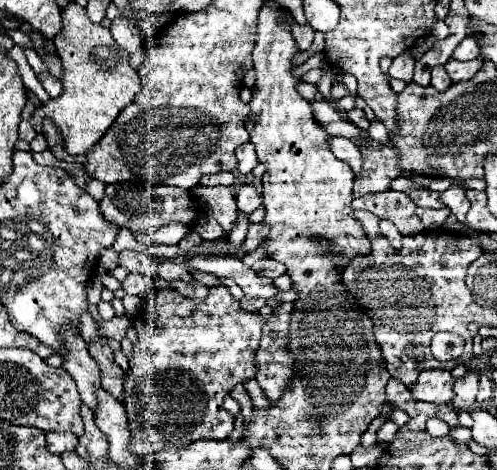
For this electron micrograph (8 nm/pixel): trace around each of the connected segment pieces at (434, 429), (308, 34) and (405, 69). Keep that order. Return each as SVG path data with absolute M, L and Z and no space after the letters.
M430 418L427 423L427 432L433 437L441 437L448 435L450 432L450 427L438 418Z
M295 24L293 26L293 34L295 34L295 38L297 38L297 46L299 46L299 50L309 50L311 48L311 44L313 44L313 28L309 28L309 26L299 26L299 24Z
M407 51L395 59L389 68L389 76L391 78L401 78L405 82L409 82L413 78L416 59Z

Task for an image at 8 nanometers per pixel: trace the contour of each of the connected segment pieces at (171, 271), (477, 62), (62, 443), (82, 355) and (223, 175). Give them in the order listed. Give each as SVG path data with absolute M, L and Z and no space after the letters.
M163 260L161 262L161 270L159 270L159 278L173 282L173 280L191 280L191 272L187 268L183 268L183 264L171 262L171 260Z
M473 58L473 60L449 60L447 64L445 64L445 70L447 70L447 74L449 74L449 78L453 80L453 82L461 82L461 80L469 80L469 78L473 78L473 74L481 68L481 58Z
M45 432L45 440L47 440L47 450L51 454L63 454L67 450L75 450L79 442L73 432Z
M69 334L69 362L63 362L63 368L77 382L83 404L87 404L93 412L97 412L97 390L101 388L101 372L97 370L97 362L89 356L81 334Z
M217 172L213 176L203 176L201 178L201 184L205 184L205 186L219 186L219 184L229 186L233 182L235 182L235 174L233 172Z

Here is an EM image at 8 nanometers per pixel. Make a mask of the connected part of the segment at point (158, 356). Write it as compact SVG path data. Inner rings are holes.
M155 286L149 290L147 296L147 310L143 316L139 316L135 320L135 328L139 332L139 342L133 346L135 356L133 356L133 364L127 372L127 382L125 382L125 408L127 408L127 418L129 418L129 428L133 432L133 442L131 442L131 450L135 454L153 454L153 452L161 452L161 450L169 450L169 448L183 448L189 446L195 440L227 440L235 428L235 418L223 408L223 398L237 386L243 384L249 378L255 378L257 372L257 350L259 350L259 340L261 340L261 332L263 332L263 324L265 318L259 312L247 312L239 306L239 300L235 300L229 292L227 286L213 286L207 294L207 298L203 300L191 300L191 298L183 298L181 302L177 302L177 294L171 292L159 292L163 288Z

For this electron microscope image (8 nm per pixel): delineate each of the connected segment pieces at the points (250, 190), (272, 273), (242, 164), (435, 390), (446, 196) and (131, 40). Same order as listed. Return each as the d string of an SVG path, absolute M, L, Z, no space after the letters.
M241 184L237 188L237 206L241 212L251 214L255 208L261 206L261 202L263 200L261 200L261 196L253 184Z
M269 256L257 260L257 262L253 264L253 270L255 270L257 274L261 274L261 276L269 276L269 278L277 278L277 276L285 274L285 266L283 266L281 262L269 258Z
M245 142L245 144L241 144L237 150L235 150L235 154L237 154L237 160L239 160L239 164L237 164L237 170L241 172L241 174L249 174L255 166L257 166L257 154L255 154L255 146L251 144L251 142Z
M443 368L425 370L411 386L411 394L415 400L421 400L421 402L449 404L453 394L453 376L449 370L443 370Z
M463 180L453 182L449 190L441 192L441 202L457 216L459 222L465 222L465 214L469 210L469 200L467 200L467 188L463 186Z
M115 18L111 24L111 34L121 44L121 48L125 48L129 52L131 66L139 68L141 60L145 60L145 52L143 52L143 40L137 34L137 30L131 28L129 24L125 24L125 20Z

